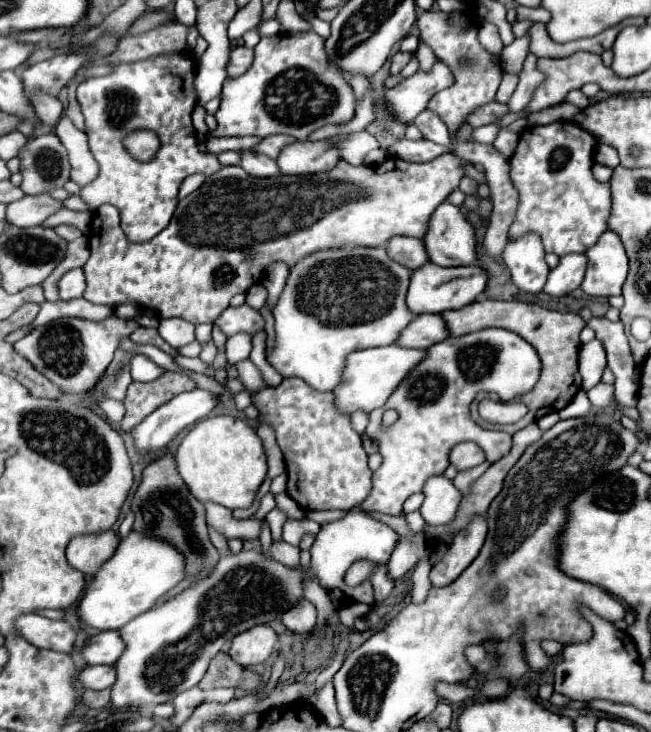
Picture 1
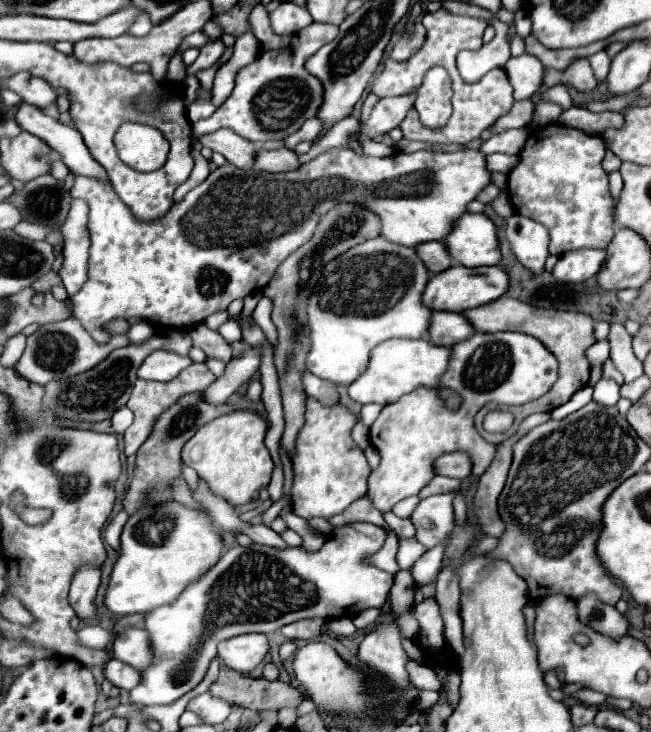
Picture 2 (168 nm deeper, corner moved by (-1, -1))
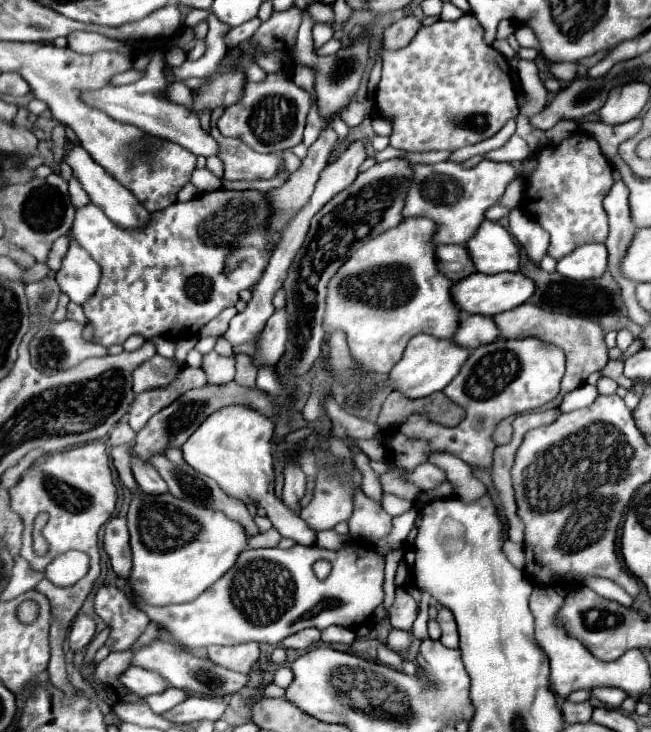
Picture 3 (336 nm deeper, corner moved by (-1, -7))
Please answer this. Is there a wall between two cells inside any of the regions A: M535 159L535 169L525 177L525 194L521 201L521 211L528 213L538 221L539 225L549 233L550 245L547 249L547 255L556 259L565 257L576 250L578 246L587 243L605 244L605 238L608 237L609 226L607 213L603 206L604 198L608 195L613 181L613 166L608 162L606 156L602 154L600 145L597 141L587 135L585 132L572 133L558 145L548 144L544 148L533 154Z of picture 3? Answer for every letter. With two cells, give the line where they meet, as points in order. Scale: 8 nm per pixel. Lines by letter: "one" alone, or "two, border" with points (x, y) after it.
A: one

